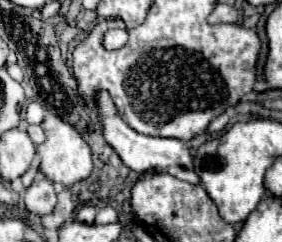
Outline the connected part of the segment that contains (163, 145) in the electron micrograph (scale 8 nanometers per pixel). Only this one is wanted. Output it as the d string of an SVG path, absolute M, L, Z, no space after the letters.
M107 93L99 95L97 101L97 111L99 117L103 121L103 135L107 139L107 143L119 153L119 157L123 159L123 163L137 171L137 173L145 173L149 169L157 169L157 171L165 171L177 179L183 179L187 183L199 183L199 177L195 177L193 165L191 165L191 153L185 145L185 141L179 139L161 139L161 137L149 137L149 135L141 135L137 131L133 131L117 113L115 113L115 105L111 105L111 97L107 97Z

